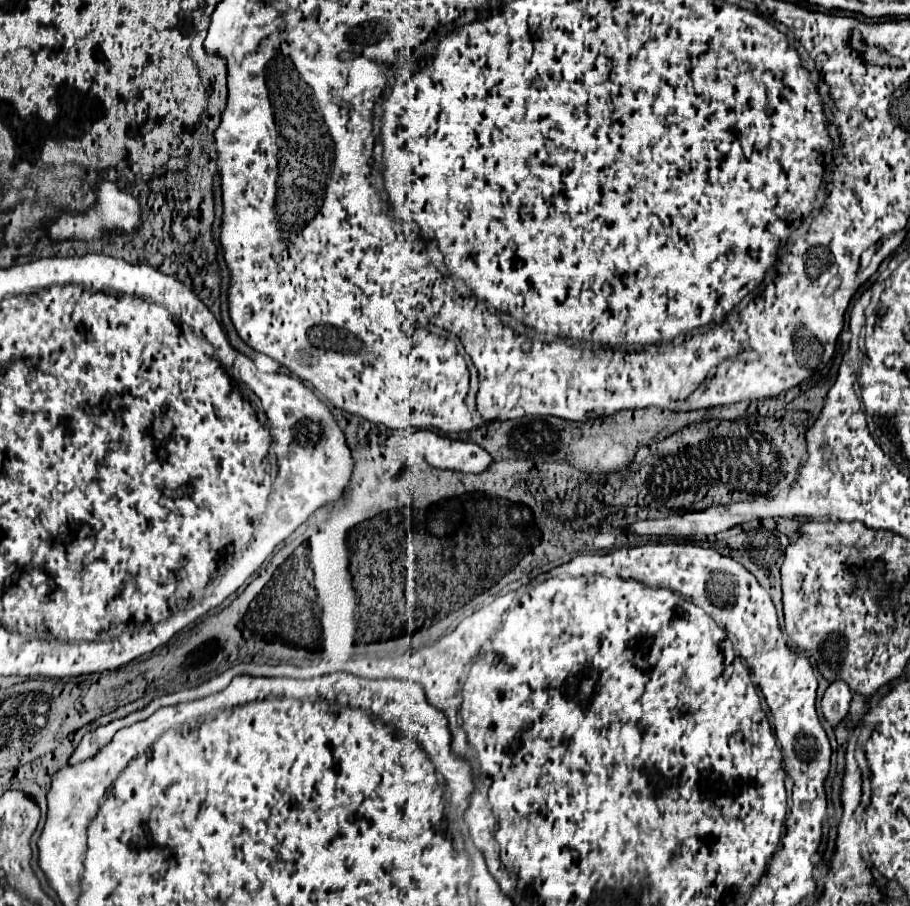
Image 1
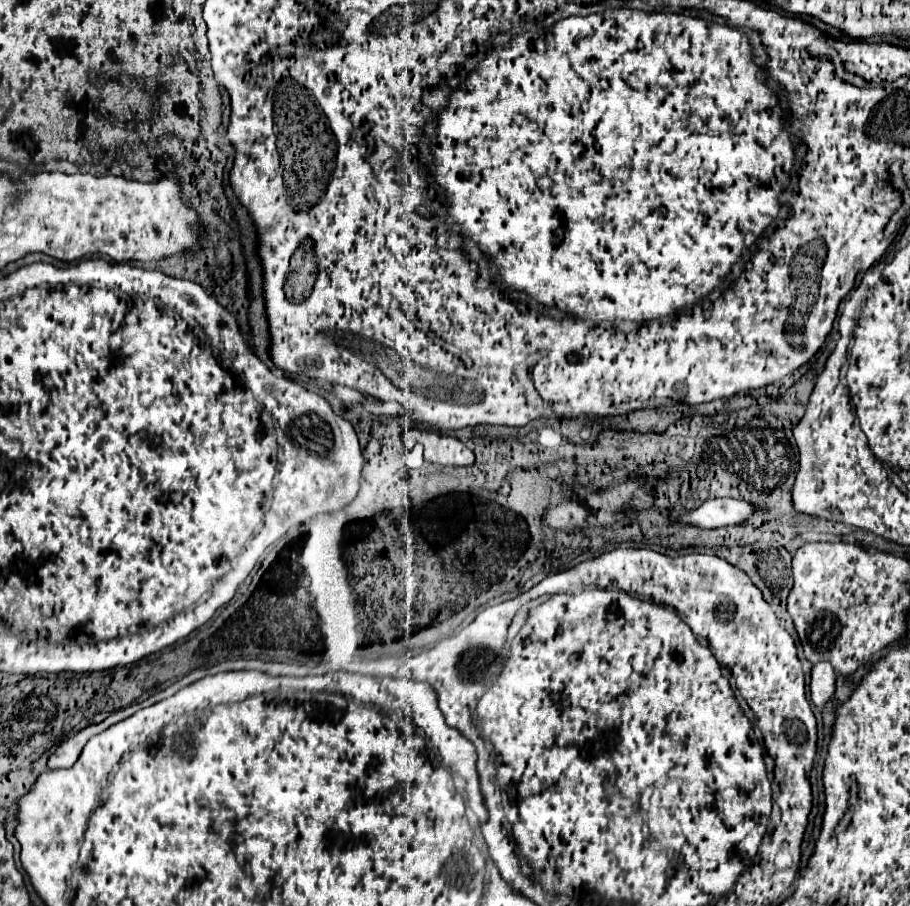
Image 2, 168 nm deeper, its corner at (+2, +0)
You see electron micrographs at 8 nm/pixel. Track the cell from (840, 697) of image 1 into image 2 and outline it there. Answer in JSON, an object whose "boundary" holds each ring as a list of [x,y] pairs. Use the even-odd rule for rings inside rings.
{"boundary":[[[817,663],[811,673],[811,701],[823,709],[835,695],[835,671],[829,663]]]}

